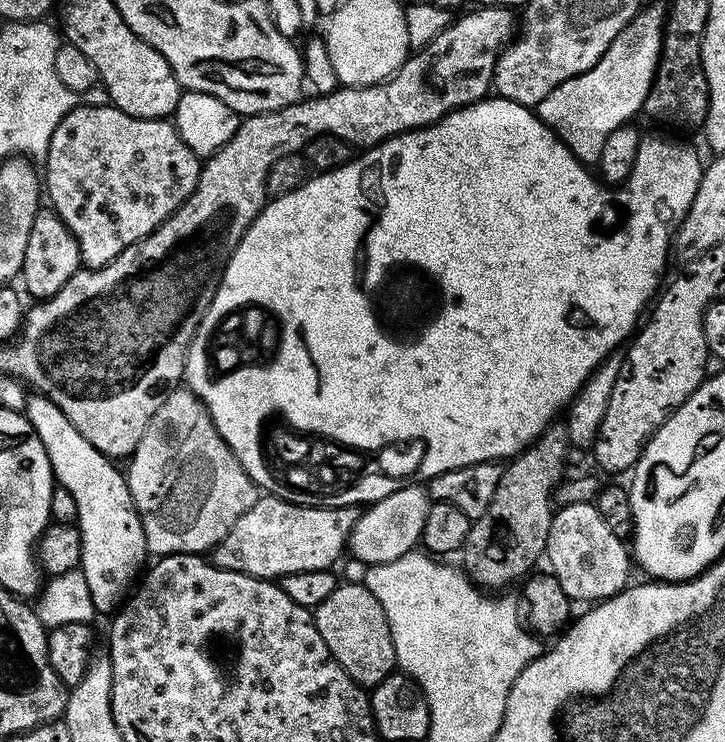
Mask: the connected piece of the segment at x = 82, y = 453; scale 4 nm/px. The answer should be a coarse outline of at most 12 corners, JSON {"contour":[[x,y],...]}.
{"contour":[[52,400],[24,413],[78,505],[80,571],[99,615],[148,556],[127,477]]}

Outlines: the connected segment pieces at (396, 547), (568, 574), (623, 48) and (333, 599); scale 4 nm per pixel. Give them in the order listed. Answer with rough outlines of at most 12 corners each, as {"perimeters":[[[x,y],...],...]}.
{"perimeters":[[[401,483],[367,505],[347,551],[369,566],[420,544],[430,497]],[[591,501],[553,513],[544,556],[563,592],[623,591],[629,549]],[[645,3],[534,111],[586,166],[640,116],[664,41]],[[337,583],[314,609],[322,642],[361,688],[397,671],[382,602]]]}

